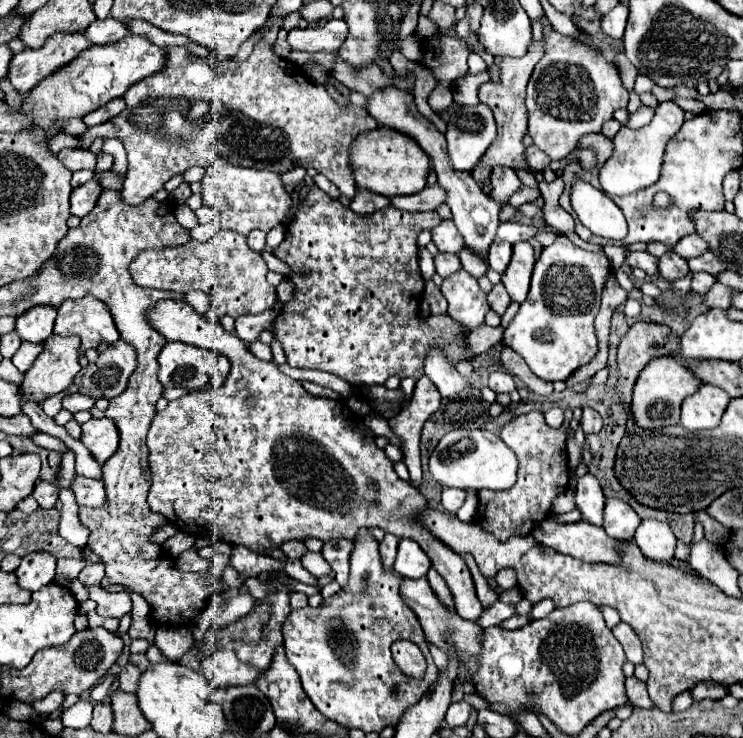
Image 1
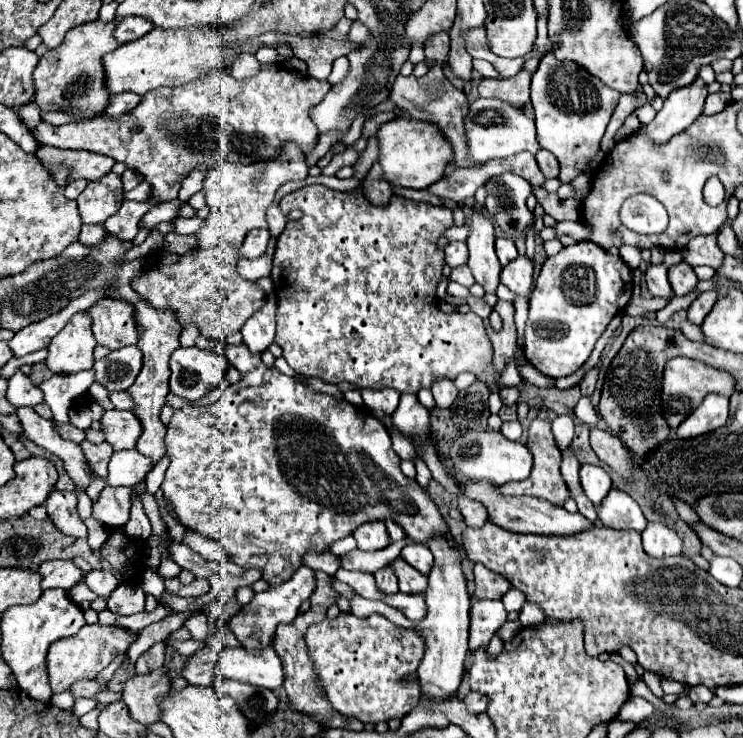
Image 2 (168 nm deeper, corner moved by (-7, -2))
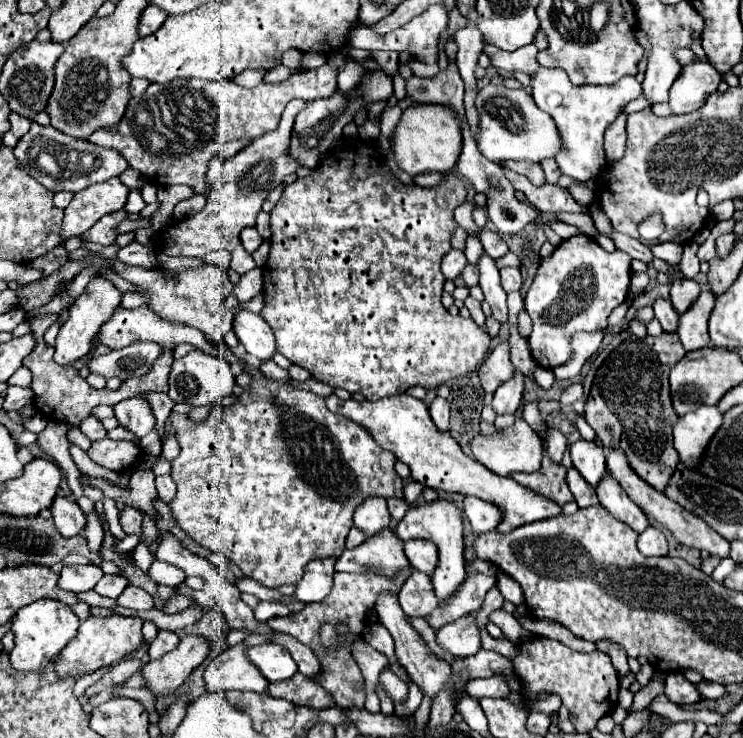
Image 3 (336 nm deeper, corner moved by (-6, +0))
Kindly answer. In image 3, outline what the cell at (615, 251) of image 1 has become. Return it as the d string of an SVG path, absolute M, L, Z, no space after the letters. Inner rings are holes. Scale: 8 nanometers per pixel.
M667 242L652 246L651 251L655 258L662 259L673 265L680 262L683 253L683 247L674 242Z

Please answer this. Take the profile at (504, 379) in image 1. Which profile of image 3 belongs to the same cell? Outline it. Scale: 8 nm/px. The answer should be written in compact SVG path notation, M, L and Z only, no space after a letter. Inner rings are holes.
M520 370L514 372L514 378L506 380L496 392L492 406L496 414L514 414L522 402L522 392L524 392L524 374Z

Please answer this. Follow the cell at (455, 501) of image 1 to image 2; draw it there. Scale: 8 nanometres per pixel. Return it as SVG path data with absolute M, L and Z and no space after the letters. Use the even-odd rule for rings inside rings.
M459 498L459 510L461 510L467 526L479 528L489 520L487 508L481 502L475 502L475 500L469 500L469 498Z

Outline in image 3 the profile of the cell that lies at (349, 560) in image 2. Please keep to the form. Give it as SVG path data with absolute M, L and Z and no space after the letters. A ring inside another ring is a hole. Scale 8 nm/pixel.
M436 500L432 504L418 504L408 510L408 514L398 522L396 536L400 540L408 538L422 538L430 540L438 548L438 564L432 572L432 586L434 594L438 598L438 604L444 604L450 596L454 596L454 590L458 590L466 580L466 560L464 560L464 538L462 538L462 514L460 510L448 502L448 500Z

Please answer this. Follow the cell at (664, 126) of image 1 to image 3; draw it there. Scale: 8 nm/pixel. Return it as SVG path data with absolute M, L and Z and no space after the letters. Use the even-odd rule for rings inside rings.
M696 58L690 66L682 68L682 74L670 88L670 108L672 114L688 114L708 100L710 94L716 92L718 84L722 80L722 74L708 62Z

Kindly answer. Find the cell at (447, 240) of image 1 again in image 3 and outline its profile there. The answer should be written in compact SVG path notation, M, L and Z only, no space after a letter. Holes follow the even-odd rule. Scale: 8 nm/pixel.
M450 250L446 256L444 256L444 260L442 260L442 274L444 274L444 278L446 280L454 280L460 272L462 272L462 268L466 266L466 256L464 256L464 252L462 250Z

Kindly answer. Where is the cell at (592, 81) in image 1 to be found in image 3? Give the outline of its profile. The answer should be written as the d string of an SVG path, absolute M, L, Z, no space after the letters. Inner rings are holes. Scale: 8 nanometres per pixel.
M540 66L532 78L532 98L538 108L552 116L556 122L562 150L556 156L560 172L578 180L594 180L606 168L604 152L604 132L608 124L614 122L618 112L634 98L640 96L640 84L634 76L624 76L618 84L612 86L574 86L562 68L544 68Z

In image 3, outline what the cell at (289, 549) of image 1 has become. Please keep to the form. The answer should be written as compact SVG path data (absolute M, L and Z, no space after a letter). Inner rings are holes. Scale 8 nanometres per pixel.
M382 530L376 536L364 540L352 550L344 550L336 558L336 572L376 572L386 578L394 578L398 572L408 570L410 562L402 550L404 542L394 536L392 530Z

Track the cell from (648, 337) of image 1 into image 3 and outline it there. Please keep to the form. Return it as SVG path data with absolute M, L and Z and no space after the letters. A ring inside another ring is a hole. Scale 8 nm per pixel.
M662 332L656 338L626 338L598 368L584 408L586 422L596 430L598 440L606 448L622 448L634 472L660 492L666 490L680 462L672 444L672 428L678 416L670 402L668 366L682 360L684 354L676 332Z

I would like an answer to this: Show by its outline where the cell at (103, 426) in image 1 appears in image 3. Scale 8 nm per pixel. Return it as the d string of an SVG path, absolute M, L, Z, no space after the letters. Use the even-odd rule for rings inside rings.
M128 398L118 402L114 406L114 418L118 420L118 426L130 430L138 440L146 436L156 424L148 404L142 398Z

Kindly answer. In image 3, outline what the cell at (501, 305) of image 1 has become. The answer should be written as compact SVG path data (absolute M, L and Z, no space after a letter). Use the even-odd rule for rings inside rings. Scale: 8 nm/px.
M500 340L500 342L496 342L494 350L488 354L488 358L484 360L484 364L478 370L480 384L486 392L494 394L502 382L512 378L512 374L514 374L514 366L510 362L510 342Z

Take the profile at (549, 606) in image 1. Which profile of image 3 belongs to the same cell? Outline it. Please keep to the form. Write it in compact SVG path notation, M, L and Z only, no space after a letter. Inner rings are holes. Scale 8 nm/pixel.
M500 574L500 576L498 576L498 590L502 592L504 600L512 602L514 606L524 604L524 600L522 600L522 588L520 588L520 584L518 584L516 580L512 580L510 576L506 576L506 574Z

